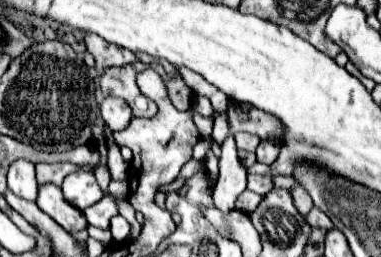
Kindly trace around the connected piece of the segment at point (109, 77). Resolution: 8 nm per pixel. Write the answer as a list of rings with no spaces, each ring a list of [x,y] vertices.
[[[133,65],[125,67],[109,67],[99,77],[101,91],[105,97],[121,97],[133,109],[133,117],[153,117],[157,113],[157,105],[151,99],[141,95],[137,83],[137,71]]]

